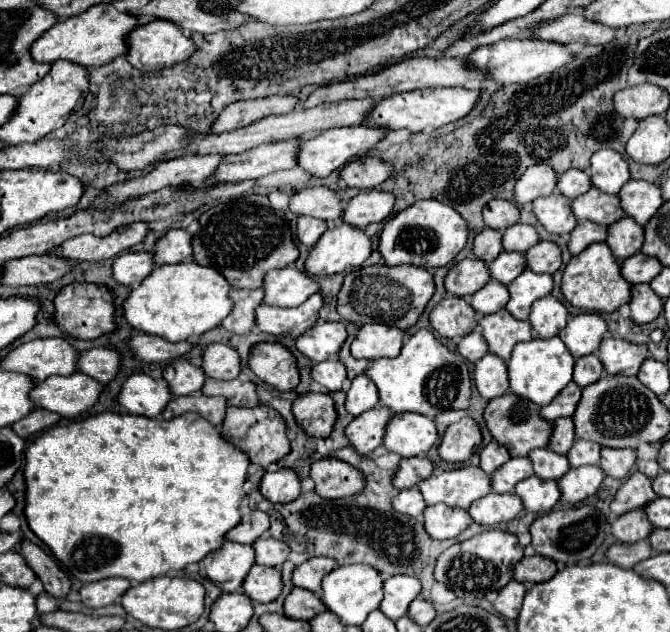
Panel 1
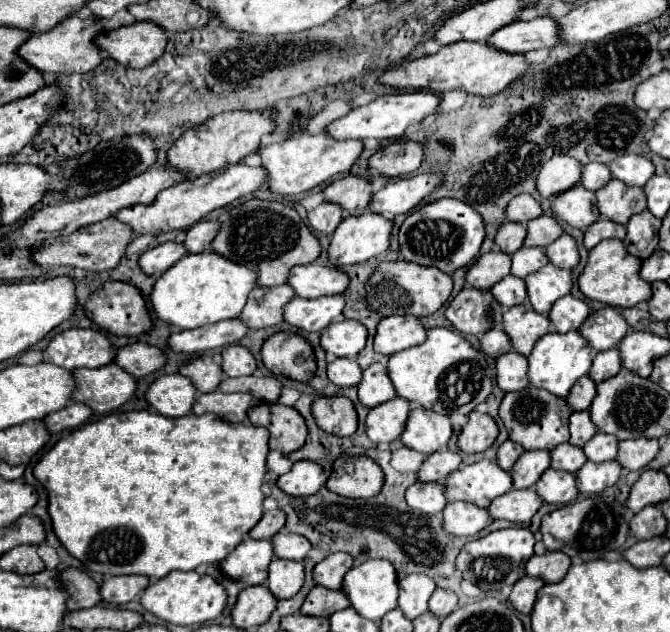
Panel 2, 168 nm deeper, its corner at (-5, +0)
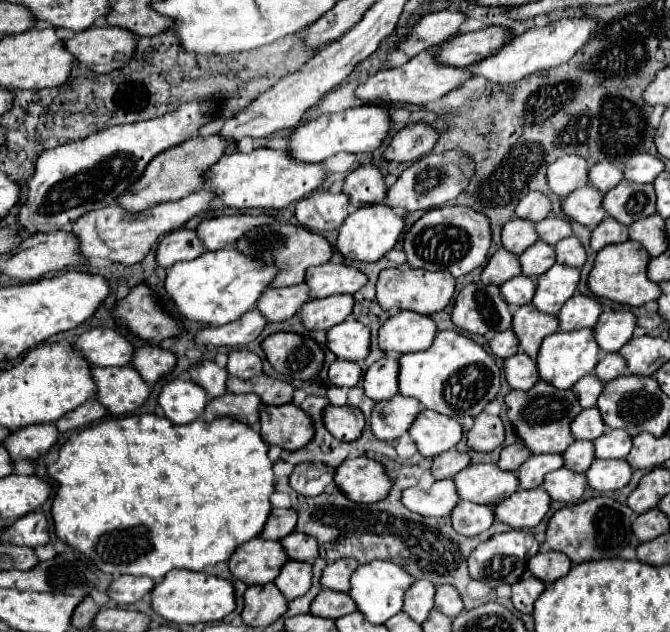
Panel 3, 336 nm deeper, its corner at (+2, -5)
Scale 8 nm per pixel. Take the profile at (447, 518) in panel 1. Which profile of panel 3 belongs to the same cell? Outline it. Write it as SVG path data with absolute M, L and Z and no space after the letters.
M459 501L451 515L453 529L467 537L487 531L493 521L495 521L493 507L485 507L485 505L477 505L469 501Z

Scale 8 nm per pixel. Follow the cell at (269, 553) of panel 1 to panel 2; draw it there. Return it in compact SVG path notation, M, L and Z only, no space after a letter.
M276 534L272 538L272 544L274 544L274 552L276 552L276 558L288 558L288 560L304 560L306 554L310 552L312 544L300 536L300 534Z

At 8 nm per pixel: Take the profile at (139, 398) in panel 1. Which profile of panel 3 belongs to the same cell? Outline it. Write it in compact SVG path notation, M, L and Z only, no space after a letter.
M173 379L163 385L157 405L163 415L173 423L191 423L203 415L207 405L207 393L193 381Z

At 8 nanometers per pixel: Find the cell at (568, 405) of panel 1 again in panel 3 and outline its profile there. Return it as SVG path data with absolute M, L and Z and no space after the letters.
M585 375L581 381L577 381L577 385L573 385L573 393L583 409L597 405L601 389L603 389L603 383L593 375Z

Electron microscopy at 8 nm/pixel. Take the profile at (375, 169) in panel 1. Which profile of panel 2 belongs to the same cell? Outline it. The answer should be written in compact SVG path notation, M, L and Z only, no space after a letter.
M404 140L404 144L392 142L386 148L380 148L370 158L370 170L388 178L406 176L420 166L422 158L424 158L424 150L420 142L414 140Z

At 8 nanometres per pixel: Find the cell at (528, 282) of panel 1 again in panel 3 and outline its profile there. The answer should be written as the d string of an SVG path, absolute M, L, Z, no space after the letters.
M555 263L549 271L537 277L537 289L531 303L541 313L557 315L563 303L575 293L577 283L579 283L579 269Z

